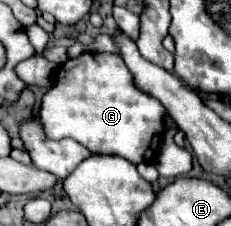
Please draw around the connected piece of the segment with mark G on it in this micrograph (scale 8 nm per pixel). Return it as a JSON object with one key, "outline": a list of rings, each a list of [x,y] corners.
{"outline":[[[86,52],[64,63],[54,87],[44,93],[38,115],[46,137],[70,137],[92,153],[120,155],[134,165],[150,163],[156,157],[164,133],[164,107],[138,89],[122,57],[110,53]]]}

